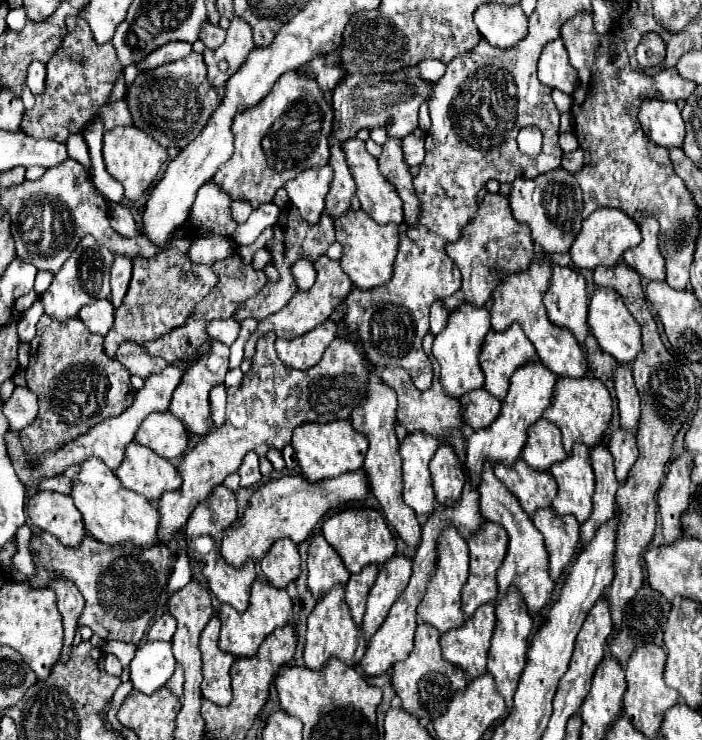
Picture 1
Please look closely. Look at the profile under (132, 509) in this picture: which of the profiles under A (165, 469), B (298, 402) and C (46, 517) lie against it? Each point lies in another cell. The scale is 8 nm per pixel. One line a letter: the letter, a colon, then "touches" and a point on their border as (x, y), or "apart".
A: touches (132, 490)
B: touches (157, 523)
C: touches (80, 513)

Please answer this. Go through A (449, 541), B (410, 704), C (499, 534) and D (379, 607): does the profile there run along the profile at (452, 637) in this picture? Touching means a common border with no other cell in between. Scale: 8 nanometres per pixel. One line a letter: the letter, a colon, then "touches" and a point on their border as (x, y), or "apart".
A: touches (454, 629)
B: touches (449, 661)
C: touches (479, 607)
D: apart

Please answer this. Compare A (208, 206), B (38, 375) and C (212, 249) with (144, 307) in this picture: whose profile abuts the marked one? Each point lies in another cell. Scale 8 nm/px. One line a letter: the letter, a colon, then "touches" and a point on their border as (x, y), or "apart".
A: touches (190, 229)
B: touches (105, 351)
C: touches (190, 259)

